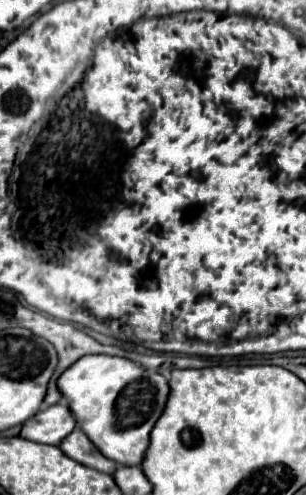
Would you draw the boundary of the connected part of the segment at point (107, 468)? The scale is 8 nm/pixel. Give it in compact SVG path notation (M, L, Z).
M75 428L59 446L69 458L73 458L75 462L81 462L83 466L95 468L99 472L105 474L113 474L117 464L109 458L105 458L103 454L99 454L99 450L89 442L87 434L83 434L81 428Z

